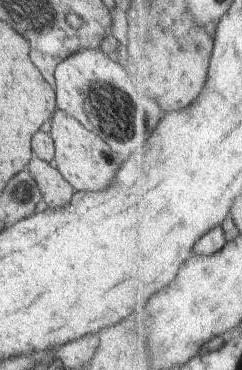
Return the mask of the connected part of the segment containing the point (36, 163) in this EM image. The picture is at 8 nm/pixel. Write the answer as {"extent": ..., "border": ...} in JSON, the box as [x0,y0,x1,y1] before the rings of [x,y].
{"extent":[27,156,75,208],"border":[[[34,156],[27,169],[36,181],[44,202],[50,208],[63,207],[74,196],[75,188],[49,162]]]}

